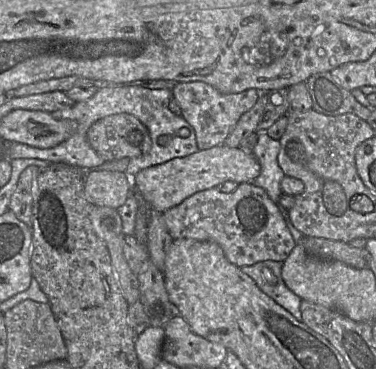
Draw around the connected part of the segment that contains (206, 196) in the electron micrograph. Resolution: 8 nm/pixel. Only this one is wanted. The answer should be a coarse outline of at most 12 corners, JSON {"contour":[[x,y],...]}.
{"contour":[[266,191],[197,192],[162,215],[239,268],[297,244]]}

